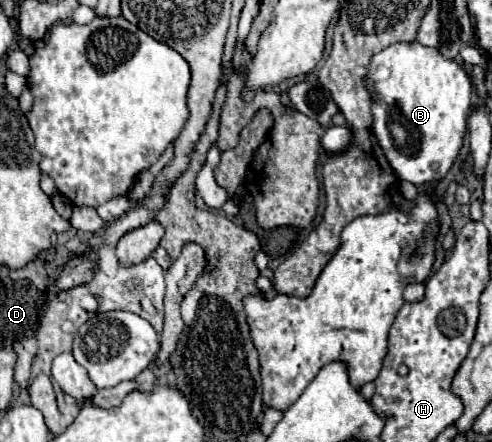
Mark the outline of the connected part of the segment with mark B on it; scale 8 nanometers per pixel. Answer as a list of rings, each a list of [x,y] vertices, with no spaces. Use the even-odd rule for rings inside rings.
[[[399,42],[381,50],[369,64],[369,88],[373,90],[373,134],[383,148],[395,174],[415,186],[441,180],[453,166],[463,146],[467,116],[471,112],[471,78],[459,62],[445,60],[437,50],[425,48],[419,42]]]

